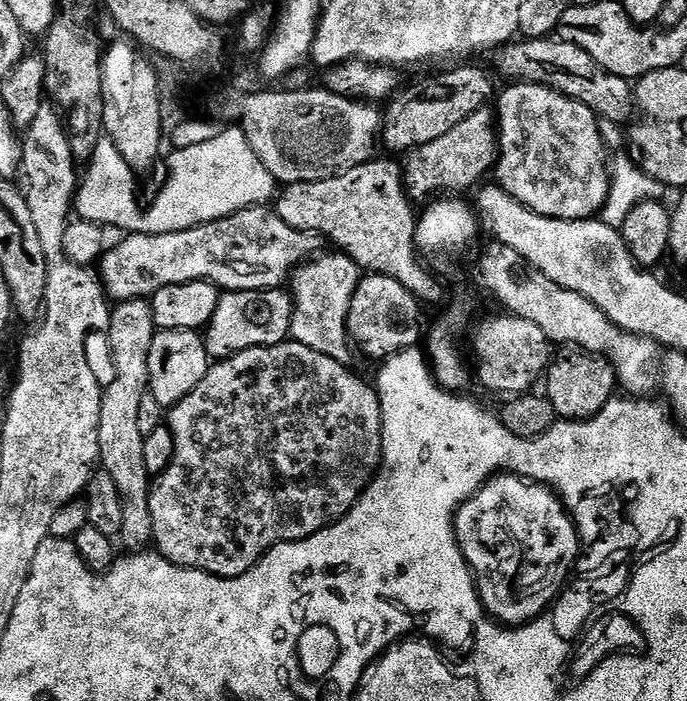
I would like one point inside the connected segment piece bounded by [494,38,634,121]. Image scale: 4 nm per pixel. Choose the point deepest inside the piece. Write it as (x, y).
(564, 66)

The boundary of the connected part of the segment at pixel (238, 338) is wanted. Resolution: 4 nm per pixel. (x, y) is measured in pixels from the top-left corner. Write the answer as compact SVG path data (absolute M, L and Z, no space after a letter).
M287 291L229 292L220 297L218 310L206 329L206 343L213 361L237 356L248 348L269 348L285 343L292 330L294 300Z

